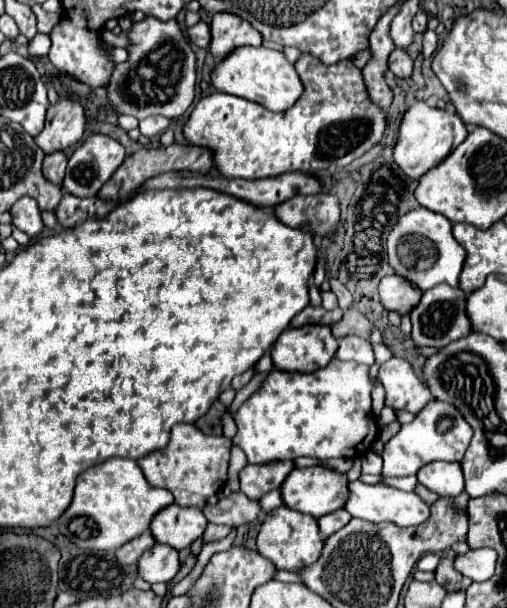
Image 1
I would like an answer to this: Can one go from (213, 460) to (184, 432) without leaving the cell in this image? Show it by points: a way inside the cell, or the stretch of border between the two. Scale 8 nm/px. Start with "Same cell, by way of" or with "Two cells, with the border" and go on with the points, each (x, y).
Same cell, by way of (214, 459)

